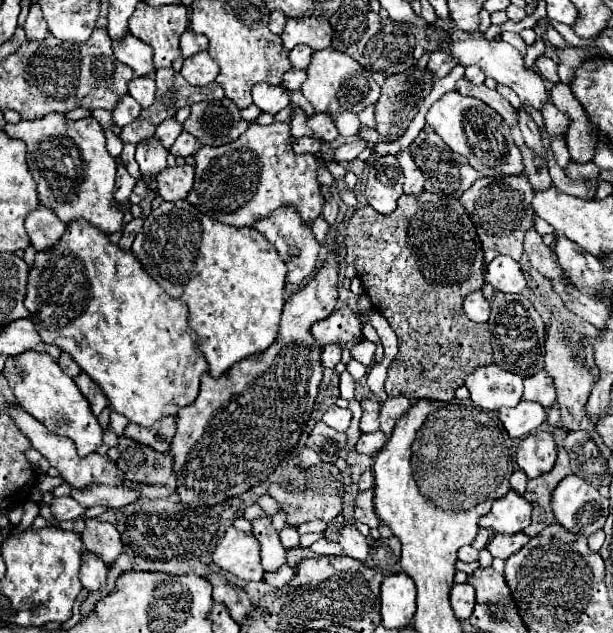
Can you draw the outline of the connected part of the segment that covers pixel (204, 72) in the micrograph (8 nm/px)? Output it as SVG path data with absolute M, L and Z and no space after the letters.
M205 50L197 52L195 56L185 58L183 68L181 68L181 76L193 86L207 86L209 82L217 78L217 74L219 74L219 66Z

